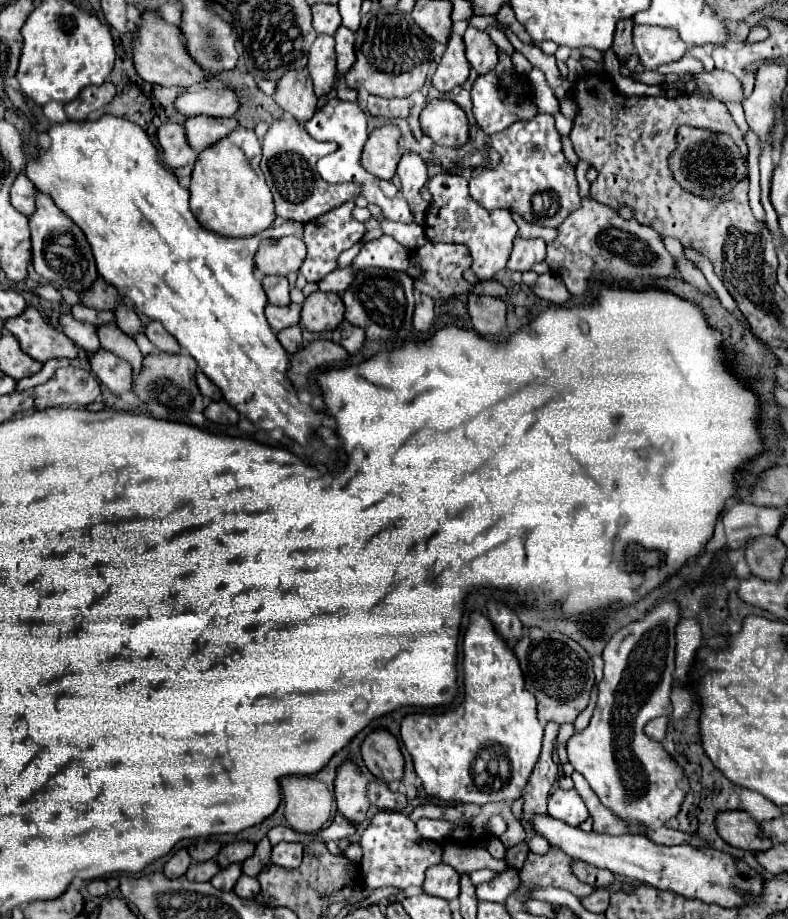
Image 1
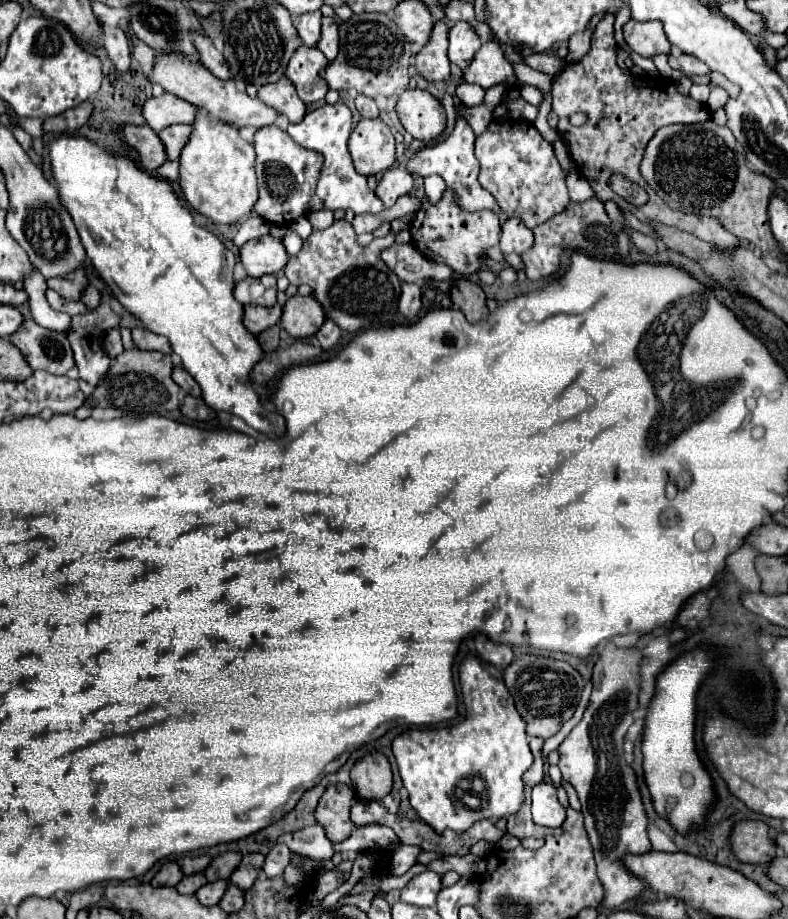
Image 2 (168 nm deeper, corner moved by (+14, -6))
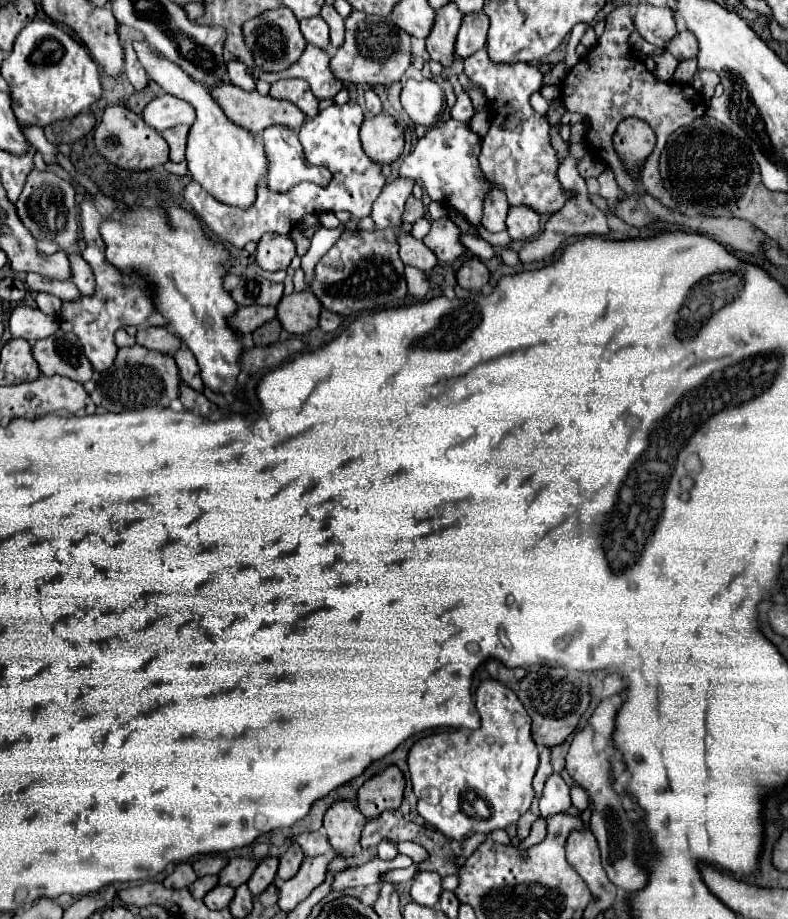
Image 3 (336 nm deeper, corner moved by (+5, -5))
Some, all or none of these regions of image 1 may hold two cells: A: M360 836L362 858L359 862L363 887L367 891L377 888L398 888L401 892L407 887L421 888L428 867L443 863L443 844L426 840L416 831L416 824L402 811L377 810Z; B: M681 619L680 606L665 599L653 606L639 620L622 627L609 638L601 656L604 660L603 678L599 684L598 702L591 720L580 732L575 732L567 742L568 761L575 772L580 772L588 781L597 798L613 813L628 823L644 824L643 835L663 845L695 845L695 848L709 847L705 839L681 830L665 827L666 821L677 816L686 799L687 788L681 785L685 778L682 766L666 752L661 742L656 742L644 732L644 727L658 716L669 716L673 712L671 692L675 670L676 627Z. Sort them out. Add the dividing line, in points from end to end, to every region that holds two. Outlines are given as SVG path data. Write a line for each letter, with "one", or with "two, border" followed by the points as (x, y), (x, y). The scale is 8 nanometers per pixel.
A: one
B: one

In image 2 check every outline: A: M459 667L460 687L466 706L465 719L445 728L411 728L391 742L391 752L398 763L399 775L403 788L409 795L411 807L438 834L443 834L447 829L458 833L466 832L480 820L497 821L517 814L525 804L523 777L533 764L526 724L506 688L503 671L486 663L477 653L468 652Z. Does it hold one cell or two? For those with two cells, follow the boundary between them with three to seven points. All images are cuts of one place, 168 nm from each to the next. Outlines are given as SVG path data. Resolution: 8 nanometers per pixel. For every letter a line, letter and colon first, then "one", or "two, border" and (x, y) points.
A: one

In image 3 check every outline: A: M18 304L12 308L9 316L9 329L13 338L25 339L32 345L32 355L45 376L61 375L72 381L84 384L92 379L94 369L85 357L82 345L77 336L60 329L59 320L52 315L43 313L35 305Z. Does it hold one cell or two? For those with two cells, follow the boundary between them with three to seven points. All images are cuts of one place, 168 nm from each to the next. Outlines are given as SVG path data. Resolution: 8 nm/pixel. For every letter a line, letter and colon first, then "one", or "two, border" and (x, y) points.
A: two, border (59, 328), (43, 338), (39, 338), (32, 346)

